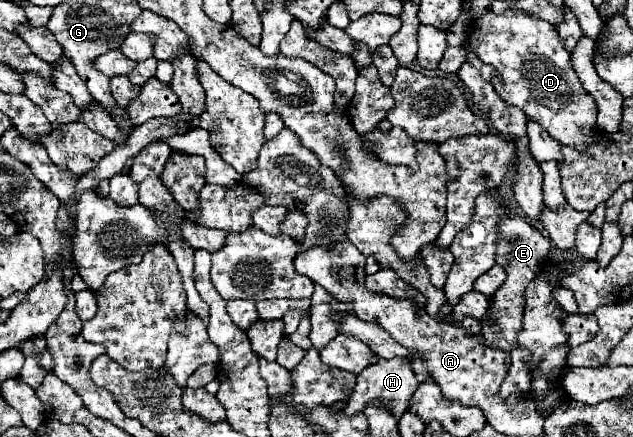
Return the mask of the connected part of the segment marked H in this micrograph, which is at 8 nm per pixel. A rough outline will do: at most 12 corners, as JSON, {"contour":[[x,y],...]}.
{"contour":[[407,357],[383,359],[357,375],[347,415],[385,403],[401,419],[417,379]]}

